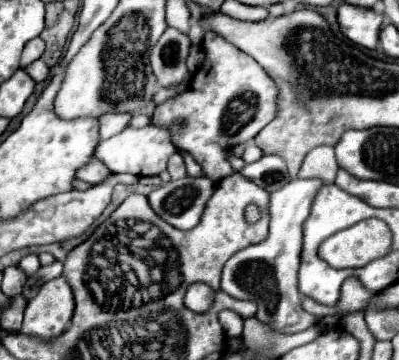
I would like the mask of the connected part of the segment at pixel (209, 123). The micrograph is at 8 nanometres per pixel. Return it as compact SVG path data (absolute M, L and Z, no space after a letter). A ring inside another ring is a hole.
M206 33L202 41L206 59L194 73L188 91L164 105L158 105L152 115L152 123L166 129L172 143L194 157L204 175L218 183L232 175L232 169L224 169L224 155L234 145L254 139L276 115L276 85L266 71L246 53L218 37Z

